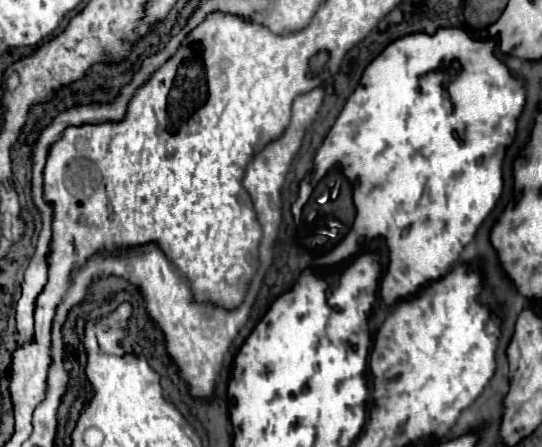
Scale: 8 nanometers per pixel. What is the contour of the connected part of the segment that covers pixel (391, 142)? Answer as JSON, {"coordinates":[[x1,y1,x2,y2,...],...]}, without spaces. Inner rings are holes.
{"coordinates":[[441,27,433,35,429,35,429,33,411,33,411,35,399,37,393,43,389,43,381,51,381,55,375,57,367,65,367,69,363,71,359,87,351,93,351,97,347,99,347,103,345,103,343,111,339,113,335,125,331,127,331,131,327,133,323,145,319,147,317,155,315,155,315,167,299,185,297,200,291,207,294,221,301,219,301,209,309,200,317,183,331,167,341,167,345,177,353,183,353,189,355,189,353,191,353,201,355,201,355,207,357,207,357,217,355,217,353,231,359,233,365,239,383,237,387,249,391,251,391,263,387,267,387,273,383,277,383,285,381,285,383,305,393,305,395,301,399,301,399,297,409,297,421,285,425,285,429,281,435,281,437,277,443,277,451,269,451,265,455,265,455,261,459,259,463,247,475,237,477,227,493,211,497,199,503,193,503,157,505,157,507,147,515,139,517,119,521,117,521,111,525,107,525,89,523,89,523,81,511,73,511,69,505,65,505,61,501,61,497,57,495,51,497,51,497,41,495,39,489,39,489,41,473,39,461,27]]}

